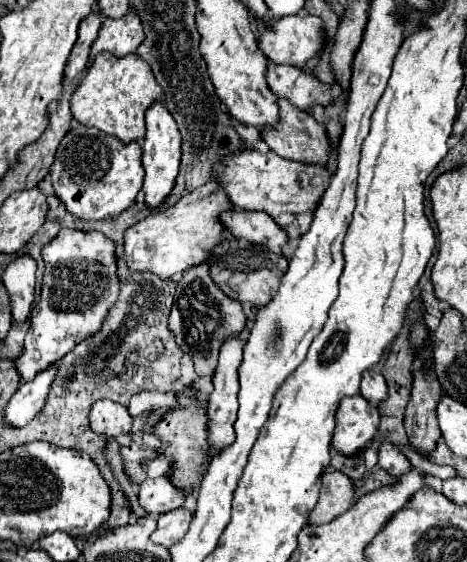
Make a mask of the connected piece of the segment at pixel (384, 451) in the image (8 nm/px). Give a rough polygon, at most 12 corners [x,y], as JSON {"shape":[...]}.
{"shape":[[392,443],[380,447],[378,467],[394,479],[412,465]]}

